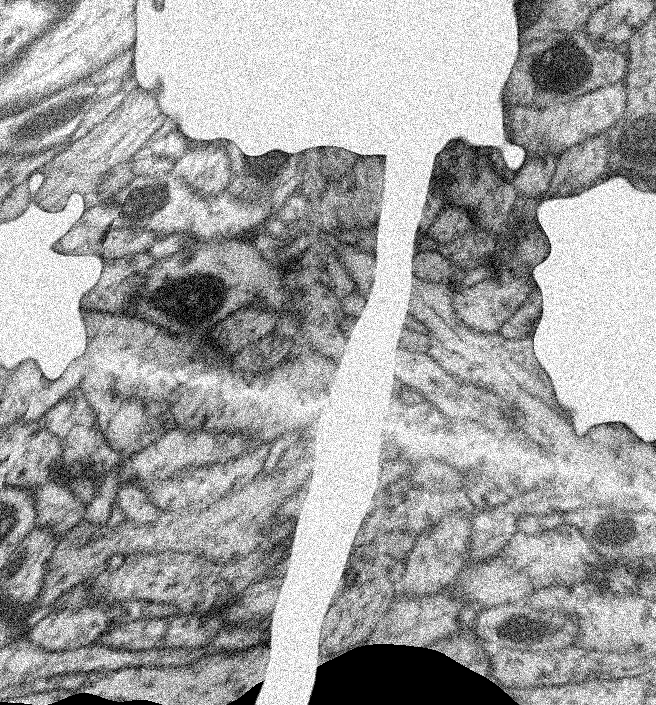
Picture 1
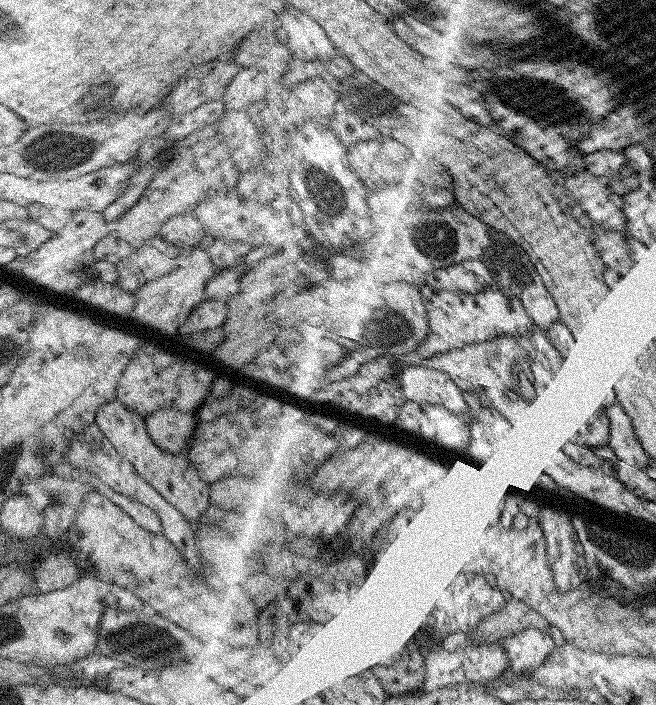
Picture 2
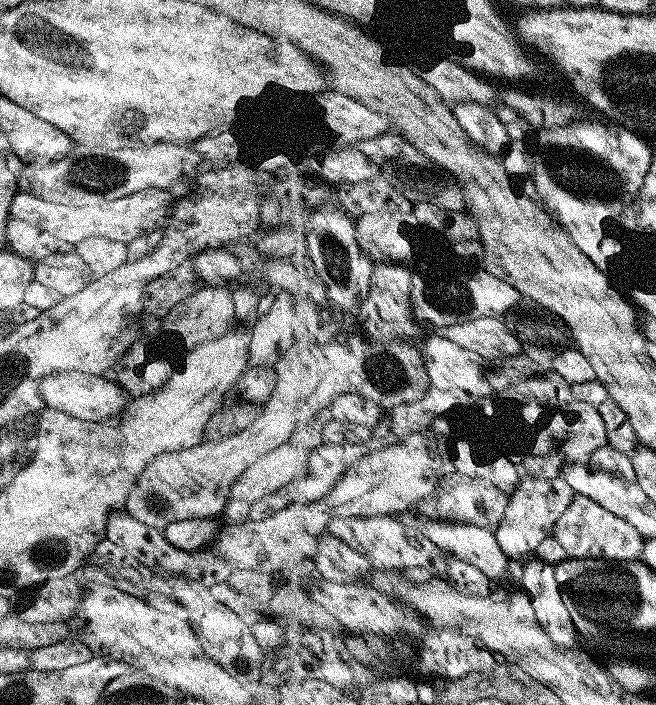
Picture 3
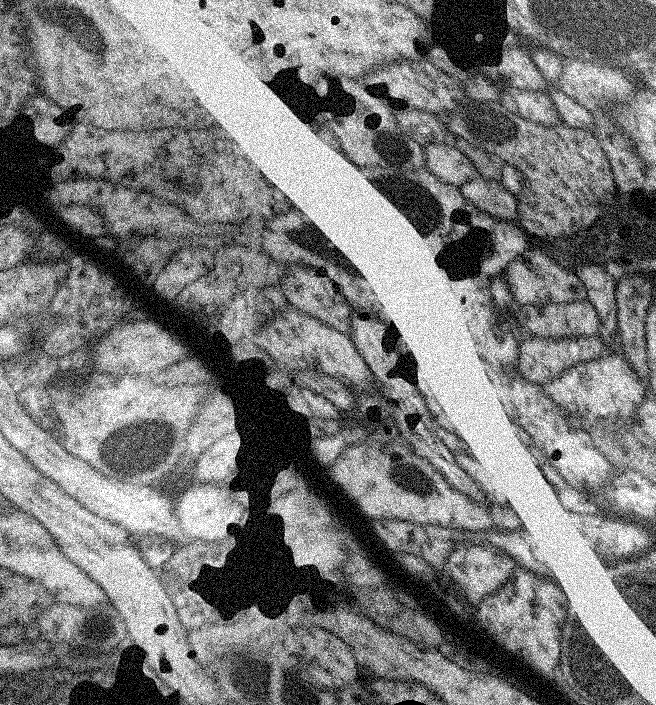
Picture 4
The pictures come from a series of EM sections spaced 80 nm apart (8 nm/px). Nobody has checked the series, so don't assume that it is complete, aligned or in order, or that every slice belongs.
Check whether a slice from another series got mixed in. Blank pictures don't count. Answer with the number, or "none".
none

